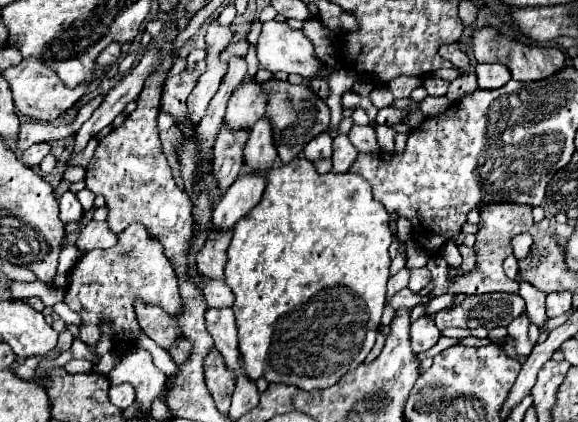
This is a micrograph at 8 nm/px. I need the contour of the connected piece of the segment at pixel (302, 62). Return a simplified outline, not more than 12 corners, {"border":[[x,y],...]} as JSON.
{"border":[[262,24],[256,52],[268,72],[312,78],[322,68],[304,32]]}

